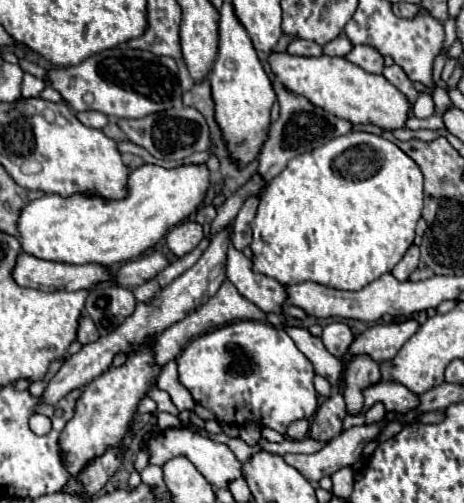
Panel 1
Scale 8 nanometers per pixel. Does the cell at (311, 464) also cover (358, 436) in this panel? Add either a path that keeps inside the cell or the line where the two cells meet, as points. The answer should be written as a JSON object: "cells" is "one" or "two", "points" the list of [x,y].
{"cells":"one","points":[[337,458]]}

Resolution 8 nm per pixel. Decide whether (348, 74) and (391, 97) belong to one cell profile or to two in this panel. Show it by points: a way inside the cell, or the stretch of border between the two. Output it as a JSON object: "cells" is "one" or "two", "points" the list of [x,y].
{"cells":"one","points":[[374,94]]}

